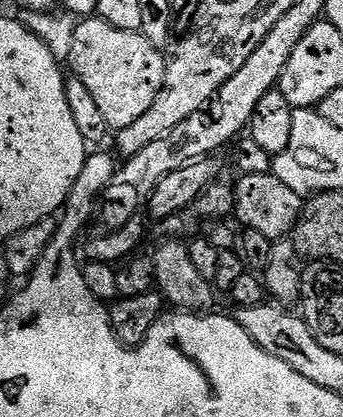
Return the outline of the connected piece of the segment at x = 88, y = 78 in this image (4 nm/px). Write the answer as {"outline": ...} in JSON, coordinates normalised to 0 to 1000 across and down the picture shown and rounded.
{"outline":[[[245,41],[224,53],[216,70],[216,120],[204,125],[195,149],[210,158],[207,177],[251,216],[274,230],[274,245],[286,249],[286,264],[309,278],[309,300],[329,317],[367,309],[367,300],[402,290],[437,252],[449,252],[449,233],[478,201],[478,132],[469,115],[437,108],[426,89],[402,74],[367,70],[332,70],[332,60],[309,60],[289,41]]]}

